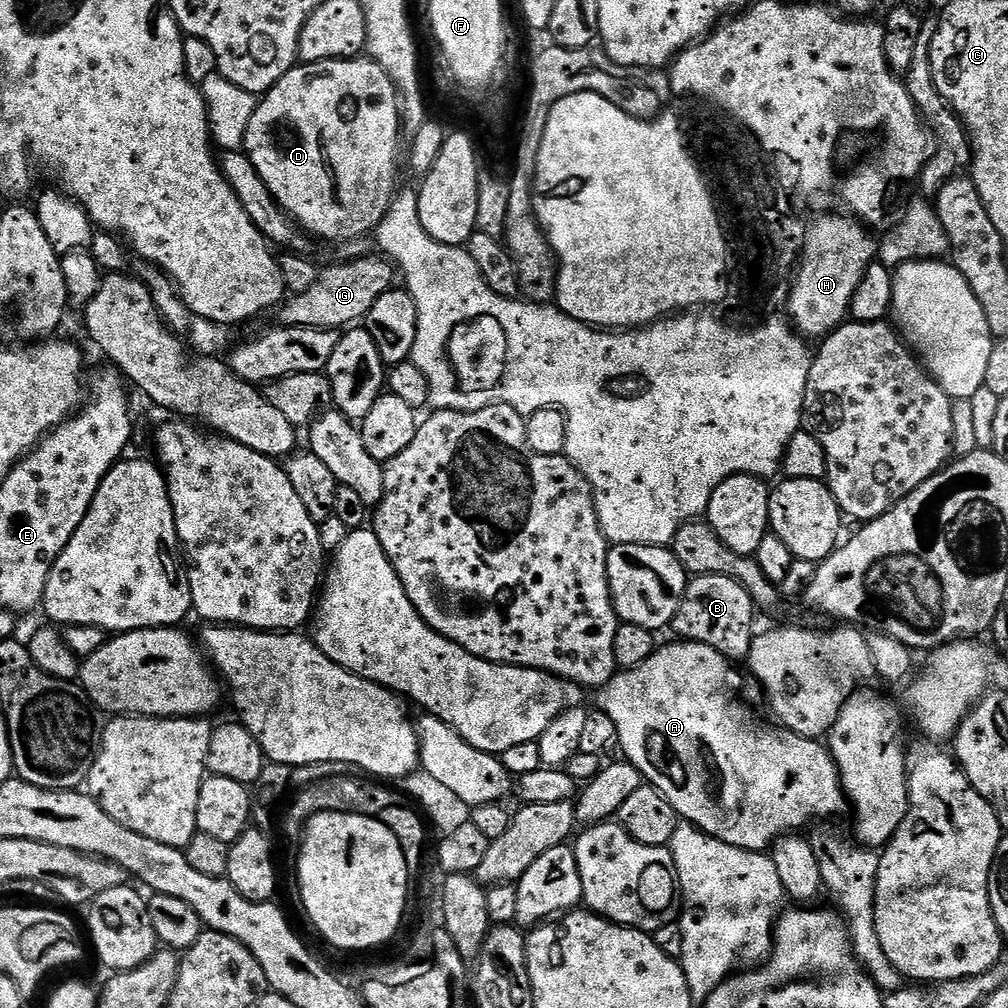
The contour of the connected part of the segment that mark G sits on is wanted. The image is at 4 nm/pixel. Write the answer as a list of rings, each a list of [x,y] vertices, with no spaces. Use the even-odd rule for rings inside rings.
[[[375,255],[364,256],[361,260],[348,260],[345,264],[332,264],[329,268],[321,267],[320,277],[308,290],[289,295],[283,301],[279,309],[279,312],[281,311],[279,323],[297,328],[344,330],[363,321],[368,315],[370,306],[374,306],[380,295],[394,284],[393,265],[383,255]]]

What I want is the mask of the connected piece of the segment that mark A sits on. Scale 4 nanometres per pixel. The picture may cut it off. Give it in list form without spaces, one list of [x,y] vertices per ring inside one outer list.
[[[675,643],[668,644],[665,648],[664,645],[657,647],[656,651],[650,654],[650,658],[646,658],[646,662],[642,662],[637,668],[617,671],[611,682],[599,689],[598,708],[608,715],[610,722],[614,722],[619,751],[624,751],[621,752],[623,759],[633,764],[639,770],[641,777],[663,794],[666,802],[674,806],[677,817],[683,818],[689,824],[695,824],[700,831],[713,836],[715,840],[721,840],[747,852],[767,853],[781,836],[799,833],[801,831],[799,828],[807,829],[809,825],[821,818],[834,818],[832,816],[840,816],[844,811],[846,813],[849,811],[850,805],[844,795],[844,788],[840,785],[840,772],[836,769],[832,753],[820,740],[802,738],[780,726],[771,728],[768,724],[759,724],[755,714],[752,713],[755,711],[741,699],[737,689],[736,692],[732,689],[732,672],[728,669],[730,661],[727,656],[705,644]]]

